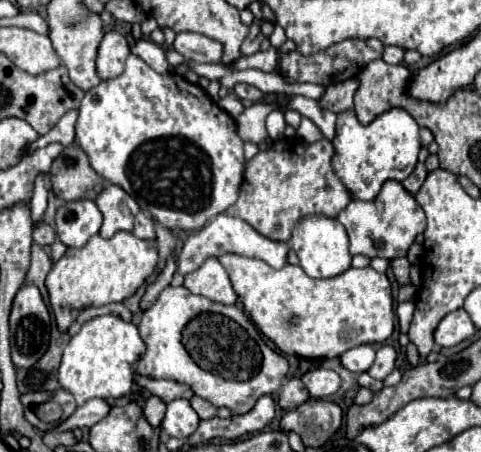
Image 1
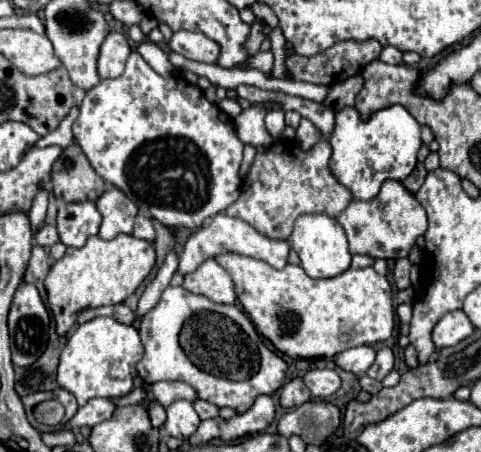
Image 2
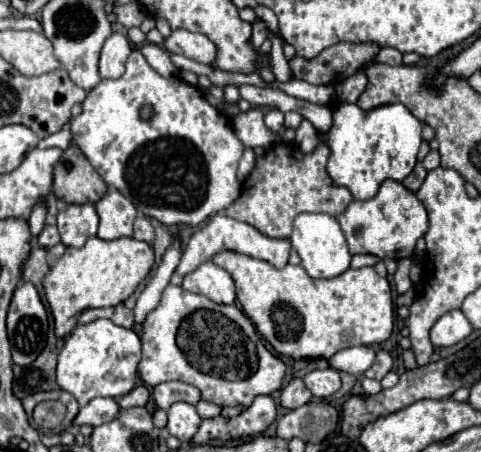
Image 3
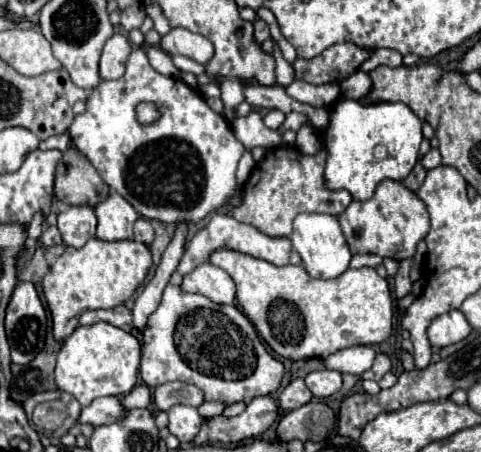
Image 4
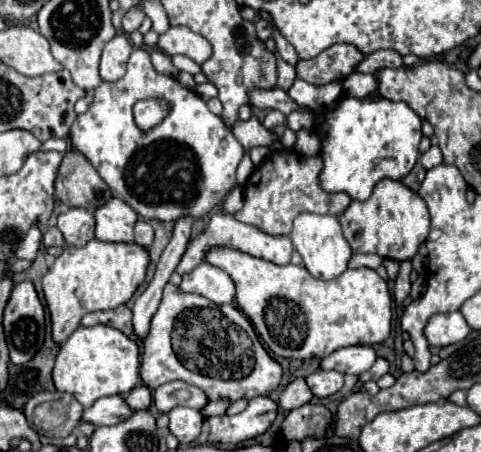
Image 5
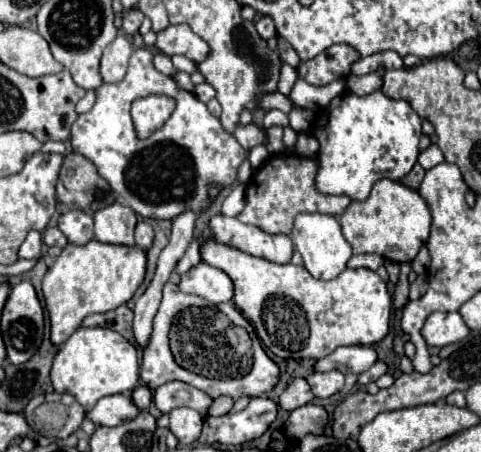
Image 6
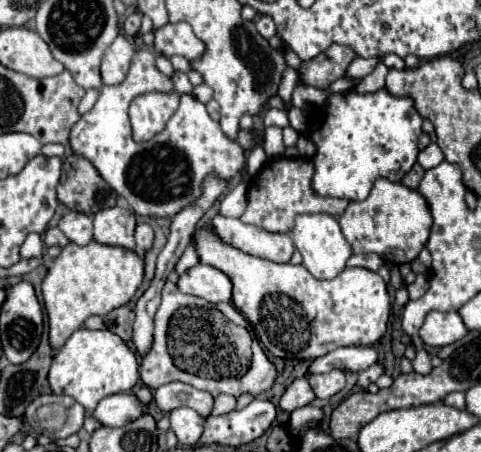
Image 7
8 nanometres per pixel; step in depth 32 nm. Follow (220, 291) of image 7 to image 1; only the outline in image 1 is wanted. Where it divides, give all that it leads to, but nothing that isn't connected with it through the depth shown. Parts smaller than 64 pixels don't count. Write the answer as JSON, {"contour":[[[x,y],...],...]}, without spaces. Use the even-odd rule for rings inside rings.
{"contour":[[[208,258],[198,270],[186,274],[184,286],[192,294],[206,296],[212,302],[234,304],[238,300],[238,294],[234,292],[230,278],[228,278],[224,266],[218,262],[218,258]]]}

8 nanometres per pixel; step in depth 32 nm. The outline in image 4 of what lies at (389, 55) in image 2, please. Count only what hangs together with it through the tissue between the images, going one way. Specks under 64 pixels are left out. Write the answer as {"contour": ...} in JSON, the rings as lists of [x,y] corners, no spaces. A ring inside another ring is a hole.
{"contour":[[[380,48],[380,50],[376,50],[362,66],[360,66],[360,70],[364,70],[364,72],[370,72],[372,68],[376,68],[376,66],[400,66],[402,64],[402,54],[400,52],[396,52],[396,50],[390,50],[390,48]]]}

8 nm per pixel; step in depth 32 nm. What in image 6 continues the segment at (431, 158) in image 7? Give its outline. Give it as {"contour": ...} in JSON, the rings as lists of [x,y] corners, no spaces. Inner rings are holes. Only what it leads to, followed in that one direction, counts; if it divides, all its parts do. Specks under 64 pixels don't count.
{"contour":[[[432,144],[428,150],[424,150],[424,152],[420,152],[420,156],[418,156],[418,162],[422,164],[422,168],[426,168],[426,170],[430,170],[430,168],[434,168],[434,166],[438,166],[440,162],[444,162],[444,156],[442,156],[442,152],[440,152],[440,148],[436,146],[436,144]]]}

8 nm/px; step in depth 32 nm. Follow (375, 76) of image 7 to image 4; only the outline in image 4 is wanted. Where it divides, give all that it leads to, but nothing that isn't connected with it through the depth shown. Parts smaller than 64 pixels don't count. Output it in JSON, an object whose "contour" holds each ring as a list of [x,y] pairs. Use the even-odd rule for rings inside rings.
{"contour":[[[362,70],[354,72],[352,76],[348,76],[342,84],[340,84],[340,96],[348,98],[348,100],[360,100],[368,90],[370,90],[372,82],[370,76]]]}

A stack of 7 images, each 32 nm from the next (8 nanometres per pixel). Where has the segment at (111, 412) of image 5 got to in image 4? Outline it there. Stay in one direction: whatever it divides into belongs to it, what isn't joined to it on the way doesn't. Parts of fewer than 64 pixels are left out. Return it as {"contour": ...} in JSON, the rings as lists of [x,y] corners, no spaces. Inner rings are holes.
{"contour":[[[114,396],[92,400],[90,406],[82,408],[78,424],[92,424],[92,426],[112,424],[112,420],[120,420],[120,412],[124,412],[124,406]]]}

